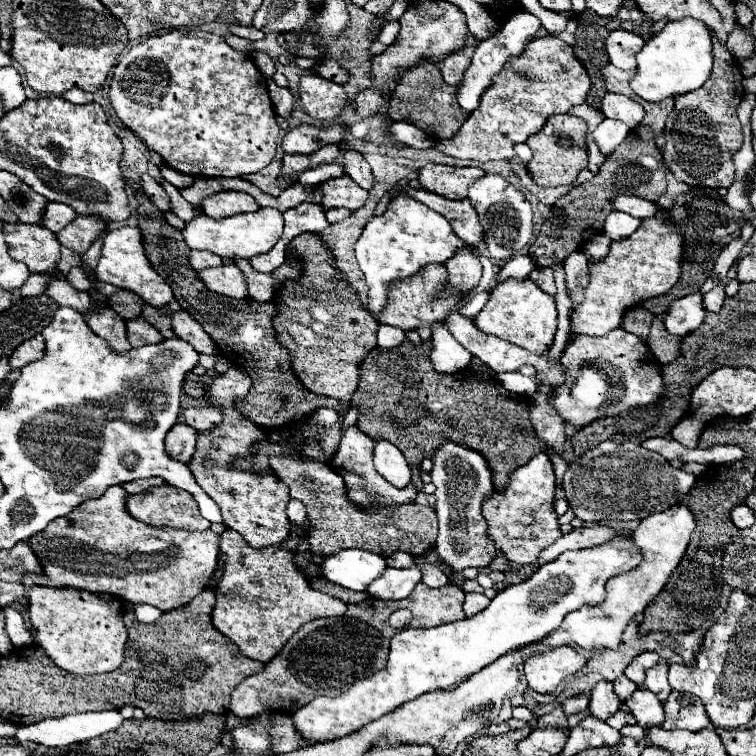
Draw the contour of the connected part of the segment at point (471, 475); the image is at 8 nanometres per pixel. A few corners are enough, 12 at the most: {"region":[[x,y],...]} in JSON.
{"region":[[432,453],[436,555],[452,573],[496,557],[482,515],[496,489],[482,453]]}

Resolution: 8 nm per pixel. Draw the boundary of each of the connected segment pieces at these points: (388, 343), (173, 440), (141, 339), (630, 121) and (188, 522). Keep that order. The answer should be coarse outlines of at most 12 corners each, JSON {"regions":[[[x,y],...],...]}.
{"regions":[[[380,325],[378,347],[392,349],[406,341],[406,333]],[[178,421],[166,435],[166,449],[178,461],[194,455],[198,431]],[[142,317],[128,319],[132,347],[160,343],[164,337]],[[616,93],[602,99],[608,119],[636,129],[644,119],[640,103]],[[178,487],[126,497],[152,527],[206,531],[196,499]]]}

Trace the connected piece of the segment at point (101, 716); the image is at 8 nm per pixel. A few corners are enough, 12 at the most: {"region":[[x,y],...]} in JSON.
{"region":[[116,709],[18,725],[24,745],[68,747],[122,725]]}

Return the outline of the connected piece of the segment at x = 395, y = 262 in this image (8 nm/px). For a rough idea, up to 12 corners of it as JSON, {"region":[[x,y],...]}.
{"region":[[406,193],[368,219],[356,259],[380,317],[394,281],[466,243]]}

